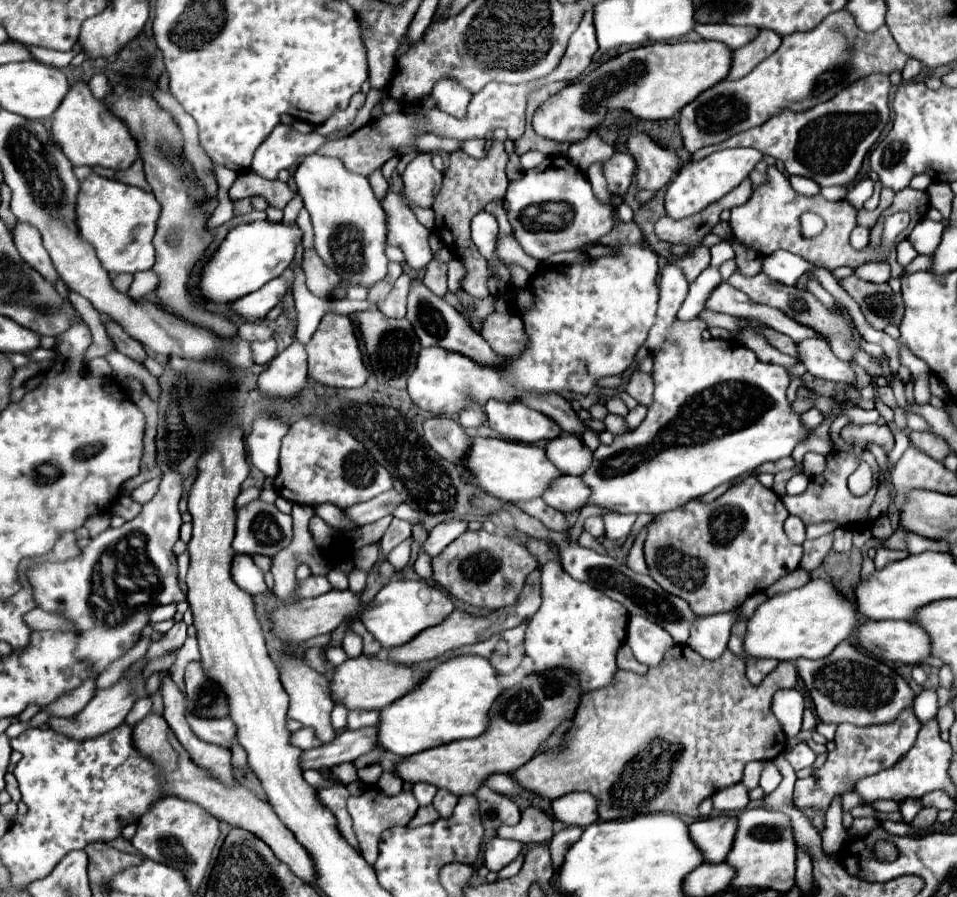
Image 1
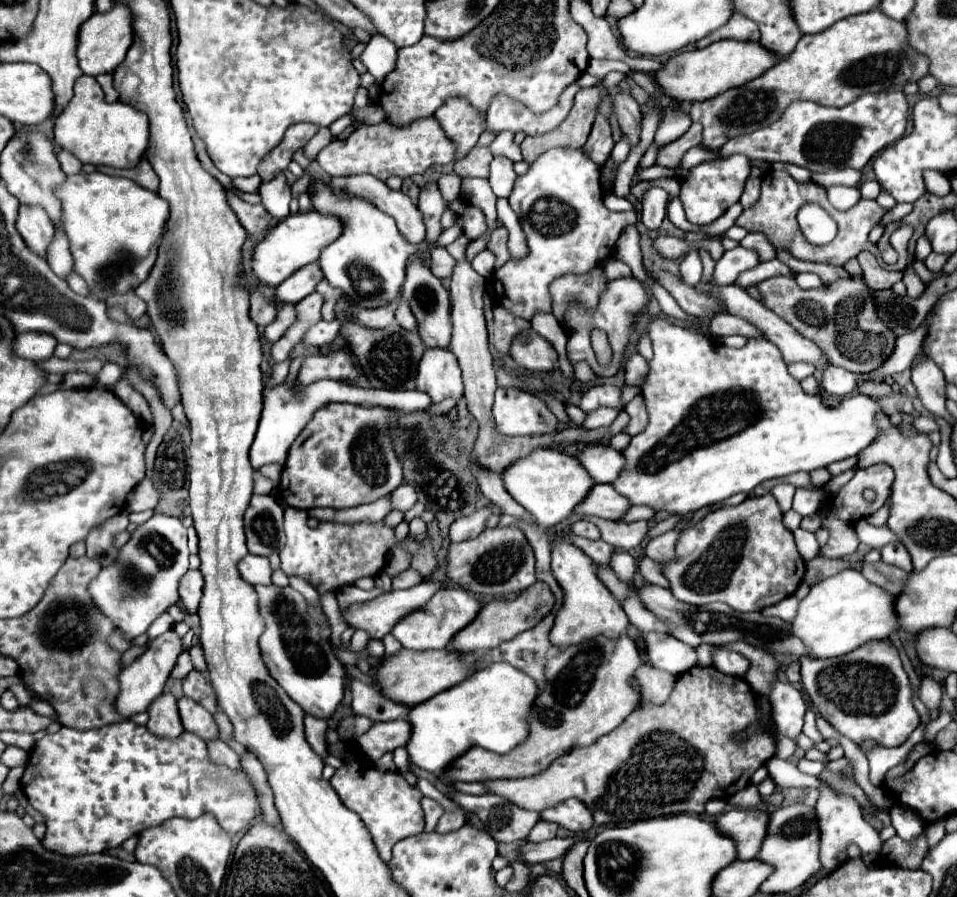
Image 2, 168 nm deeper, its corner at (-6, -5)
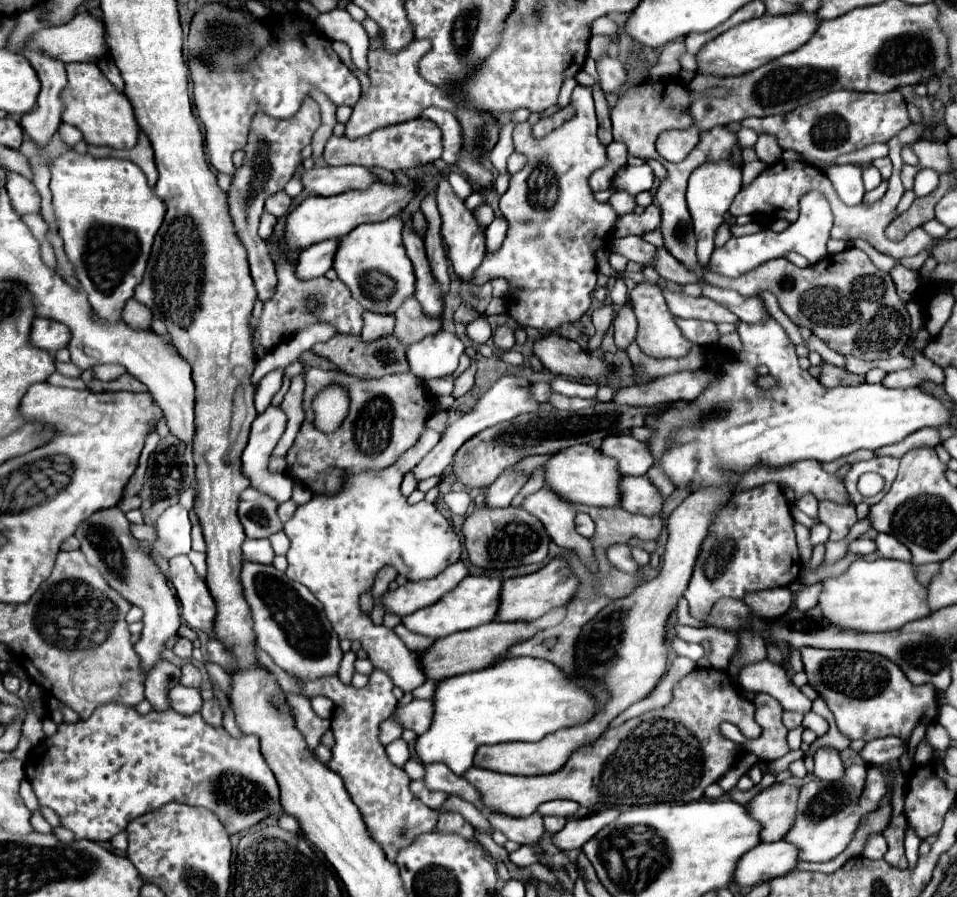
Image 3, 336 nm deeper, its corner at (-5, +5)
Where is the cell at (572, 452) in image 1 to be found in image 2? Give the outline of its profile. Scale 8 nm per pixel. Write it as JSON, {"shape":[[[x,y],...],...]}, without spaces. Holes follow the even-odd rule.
{"shape":[[[605,443],[587,445],[585,451],[581,451],[579,459],[581,465],[589,471],[589,475],[593,475],[597,483],[613,483],[625,469],[623,453],[615,451],[611,445]]]}

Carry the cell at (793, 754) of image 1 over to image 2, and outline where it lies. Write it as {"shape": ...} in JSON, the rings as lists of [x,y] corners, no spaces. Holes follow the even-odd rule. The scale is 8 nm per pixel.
{"shape":[[[801,759],[797,767],[799,767],[799,771],[801,771],[801,773],[807,773],[807,775],[819,775],[819,773],[823,771],[823,767],[825,767],[825,765],[823,765],[821,761],[809,761],[809,759]]]}

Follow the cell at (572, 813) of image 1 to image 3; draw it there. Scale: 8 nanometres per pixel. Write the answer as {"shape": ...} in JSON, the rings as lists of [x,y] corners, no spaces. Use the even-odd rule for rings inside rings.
{"shape":[[[556,799],[556,801],[548,801],[542,803],[538,807],[540,815],[560,815],[560,817],[576,817],[576,811],[580,809],[580,805],[576,805],[576,801],[566,801],[566,799]]]}

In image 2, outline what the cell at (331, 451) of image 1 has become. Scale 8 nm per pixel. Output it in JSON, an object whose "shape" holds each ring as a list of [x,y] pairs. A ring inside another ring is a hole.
{"shape":[[[327,403],[315,411],[313,419],[299,433],[295,443],[289,449],[289,457],[281,475],[279,493],[287,505],[297,509],[313,507],[331,507],[347,509],[363,503],[371,503],[389,491],[395,491],[403,479],[401,461],[393,449],[391,429],[399,417],[399,409],[387,407],[369,407],[369,405],[351,405],[351,403]]]}

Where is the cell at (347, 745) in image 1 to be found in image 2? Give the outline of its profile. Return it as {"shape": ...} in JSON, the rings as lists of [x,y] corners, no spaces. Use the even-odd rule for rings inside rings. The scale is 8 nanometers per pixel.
{"shape":[[[407,719],[375,723],[365,735],[359,737],[359,749],[373,761],[383,757],[387,751],[407,745],[411,737],[411,725]]]}

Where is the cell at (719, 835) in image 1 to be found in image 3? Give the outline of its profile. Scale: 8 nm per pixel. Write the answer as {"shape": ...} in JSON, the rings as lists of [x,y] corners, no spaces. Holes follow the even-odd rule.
{"shape":[[[774,783],[746,803],[748,815],[762,823],[760,839],[764,843],[784,839],[796,817],[796,801],[798,787]]]}

